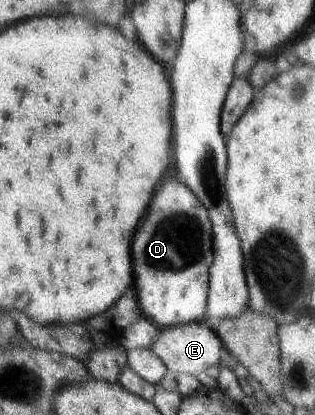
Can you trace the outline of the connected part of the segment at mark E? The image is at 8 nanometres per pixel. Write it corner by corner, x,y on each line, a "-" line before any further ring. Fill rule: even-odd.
192,322
184,325
167,326
160,330
150,347
152,353
156,353
167,370
175,374
190,374
193,376
206,372
208,367
214,367
221,363
221,349
223,347
221,337
205,322

